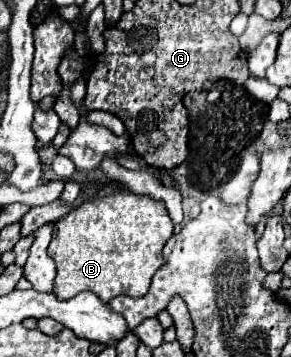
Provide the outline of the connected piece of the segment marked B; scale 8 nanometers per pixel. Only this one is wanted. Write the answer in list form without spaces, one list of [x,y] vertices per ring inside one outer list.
[[[122,192],[82,202],[54,224],[54,238],[48,246],[48,254],[56,262],[56,296],[68,300],[90,290],[102,302],[108,302],[120,294],[146,294],[152,274],[164,262],[162,246],[172,236],[172,230],[174,226],[164,202],[148,196]]]

